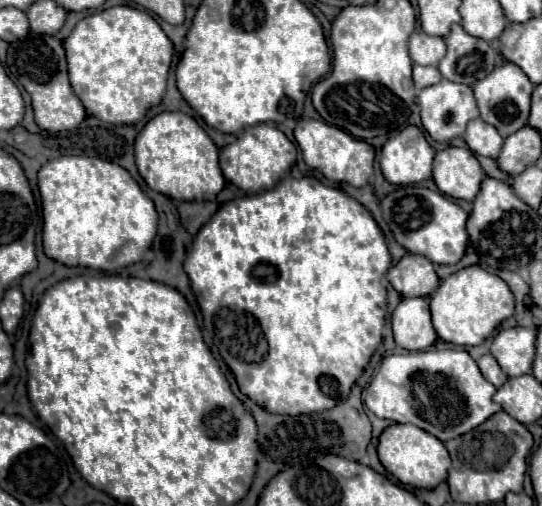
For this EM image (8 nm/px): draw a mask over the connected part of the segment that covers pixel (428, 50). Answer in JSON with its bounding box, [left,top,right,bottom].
[409,32,445,66]

